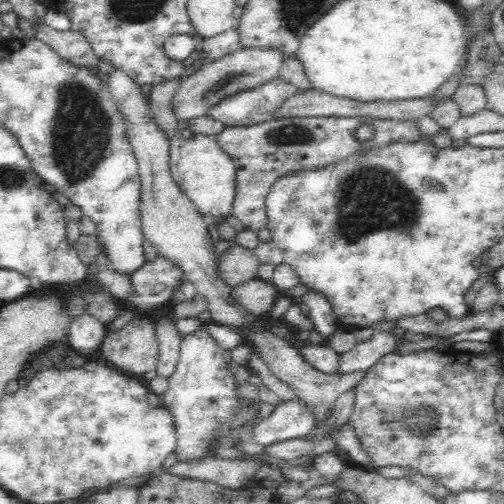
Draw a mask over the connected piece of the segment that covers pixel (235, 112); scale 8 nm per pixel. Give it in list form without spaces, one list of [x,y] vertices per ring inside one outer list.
[[[278,78],[272,79],[269,82],[266,82],[266,84],[262,84],[260,87],[238,92],[223,98],[218,104],[211,106],[208,109],[207,115],[216,118],[216,120],[222,120],[222,122],[226,122],[230,126],[256,124],[260,121],[269,120],[267,114],[278,103],[286,100],[288,96],[294,92],[298,92],[298,89],[294,88],[294,86]]]

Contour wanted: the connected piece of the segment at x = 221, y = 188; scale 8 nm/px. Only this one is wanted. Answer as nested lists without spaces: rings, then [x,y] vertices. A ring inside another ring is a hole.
[[[181,126],[167,141],[171,177],[193,207],[205,217],[228,217],[235,199],[235,168],[232,159],[222,152],[215,137],[196,134]]]

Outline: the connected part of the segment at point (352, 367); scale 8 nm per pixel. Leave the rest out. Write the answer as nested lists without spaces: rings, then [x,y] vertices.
[[[386,331],[372,333],[365,342],[357,342],[350,350],[339,354],[334,372],[340,375],[371,367],[381,356],[394,351],[398,339]]]

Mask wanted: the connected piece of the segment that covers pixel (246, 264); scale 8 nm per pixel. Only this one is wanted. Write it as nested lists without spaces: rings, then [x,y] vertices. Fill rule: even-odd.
[[[234,248],[224,249],[219,256],[218,272],[220,278],[232,288],[240,286],[243,282],[256,279],[258,267],[261,262],[256,258],[252,249]]]

